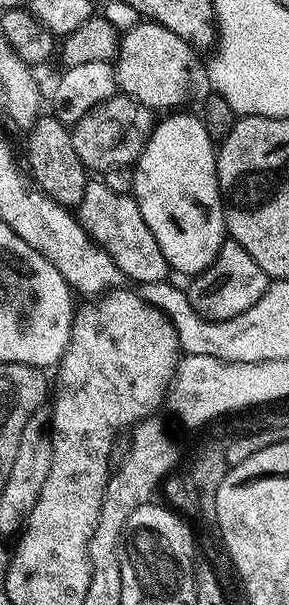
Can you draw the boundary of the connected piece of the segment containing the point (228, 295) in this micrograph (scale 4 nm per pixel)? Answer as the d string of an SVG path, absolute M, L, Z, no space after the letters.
M226 238L225 243L219 249L215 261L205 271L192 276L188 280L187 294L191 305L205 319L230 319L239 317L239 313L247 313L263 293L267 293L271 280L259 265L234 239Z

